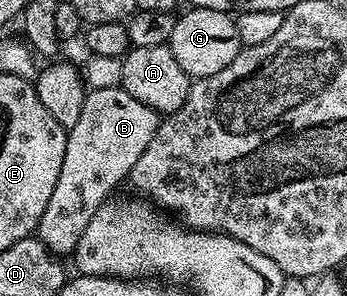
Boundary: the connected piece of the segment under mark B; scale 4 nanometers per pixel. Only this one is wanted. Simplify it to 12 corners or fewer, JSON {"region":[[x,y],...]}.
{"region":[[89,89],[35,235],[72,254],[159,114]]}

